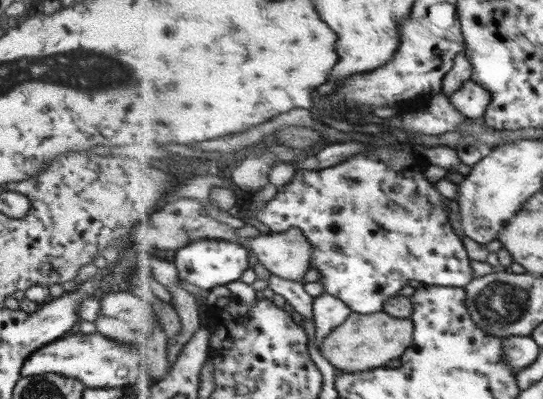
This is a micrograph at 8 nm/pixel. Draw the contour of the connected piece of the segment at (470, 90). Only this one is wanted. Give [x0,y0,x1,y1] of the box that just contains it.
[450,79,492,119]

